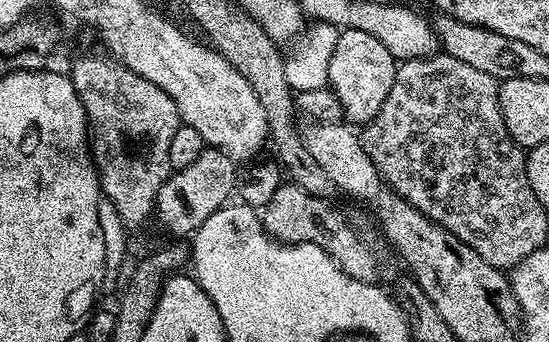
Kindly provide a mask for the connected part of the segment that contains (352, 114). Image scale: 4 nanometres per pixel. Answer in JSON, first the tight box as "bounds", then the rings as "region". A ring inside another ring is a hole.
{"bounds":[328,30,397,124],"region":[[[340,30],[338,44],[334,44],[334,56],[330,56],[328,86],[340,102],[341,115],[349,123],[367,124],[378,116],[382,104],[386,104],[386,96],[390,96],[397,65],[394,55],[369,32]]]}

